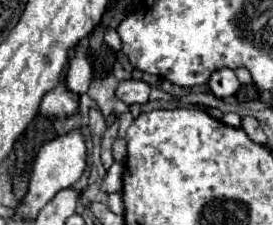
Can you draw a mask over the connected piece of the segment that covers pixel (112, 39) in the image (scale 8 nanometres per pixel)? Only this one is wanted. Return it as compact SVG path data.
M106 29L103 41L114 51L122 49L121 39L116 29Z

